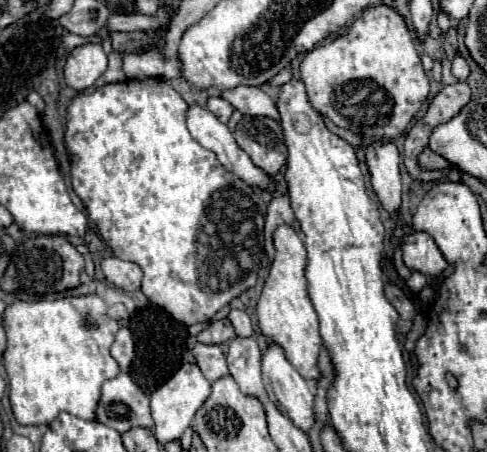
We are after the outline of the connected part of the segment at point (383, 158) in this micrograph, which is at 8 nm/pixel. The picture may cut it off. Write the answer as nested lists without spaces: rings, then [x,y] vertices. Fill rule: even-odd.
[[[373,142],[363,146],[365,162],[371,174],[371,186],[387,212],[395,212],[401,204],[399,152],[391,142]]]

